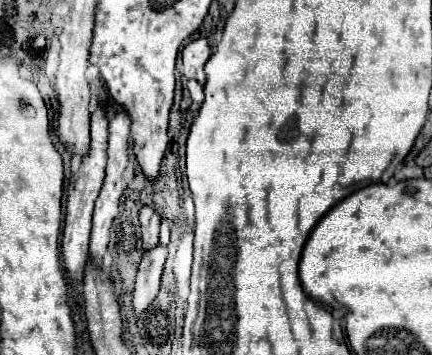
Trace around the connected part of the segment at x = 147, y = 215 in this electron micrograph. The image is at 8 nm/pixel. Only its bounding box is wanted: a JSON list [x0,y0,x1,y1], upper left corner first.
[140,206,160,250]

